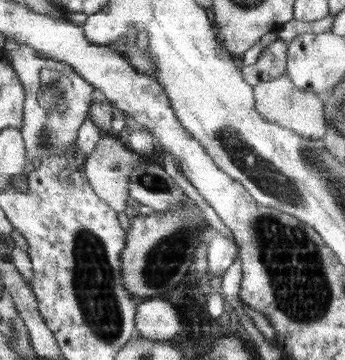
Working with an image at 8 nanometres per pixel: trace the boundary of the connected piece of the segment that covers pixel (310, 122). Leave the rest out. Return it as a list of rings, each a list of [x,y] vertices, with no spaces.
[[[286,73],[274,80],[260,82],[252,87],[254,110],[265,122],[286,128],[308,140],[321,140],[325,133],[324,118],[322,114],[322,101],[316,94],[308,90],[298,90],[286,78]]]

